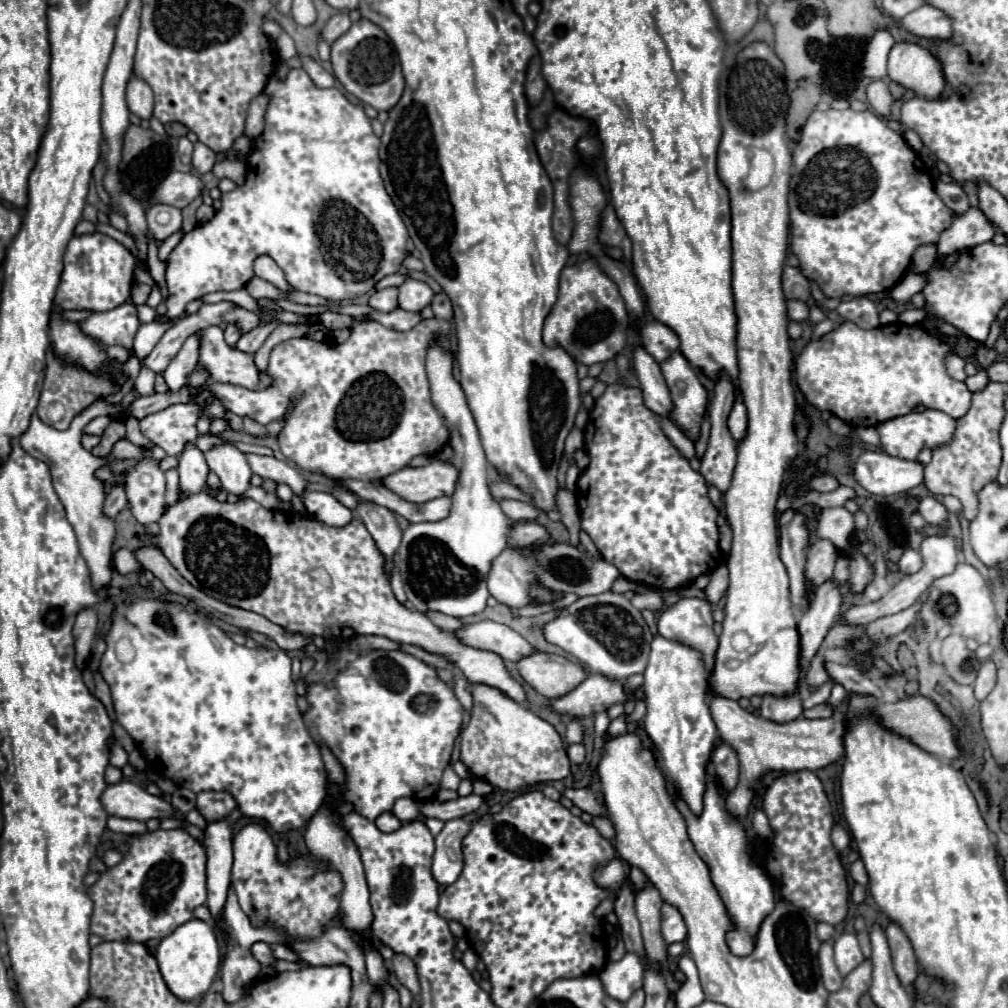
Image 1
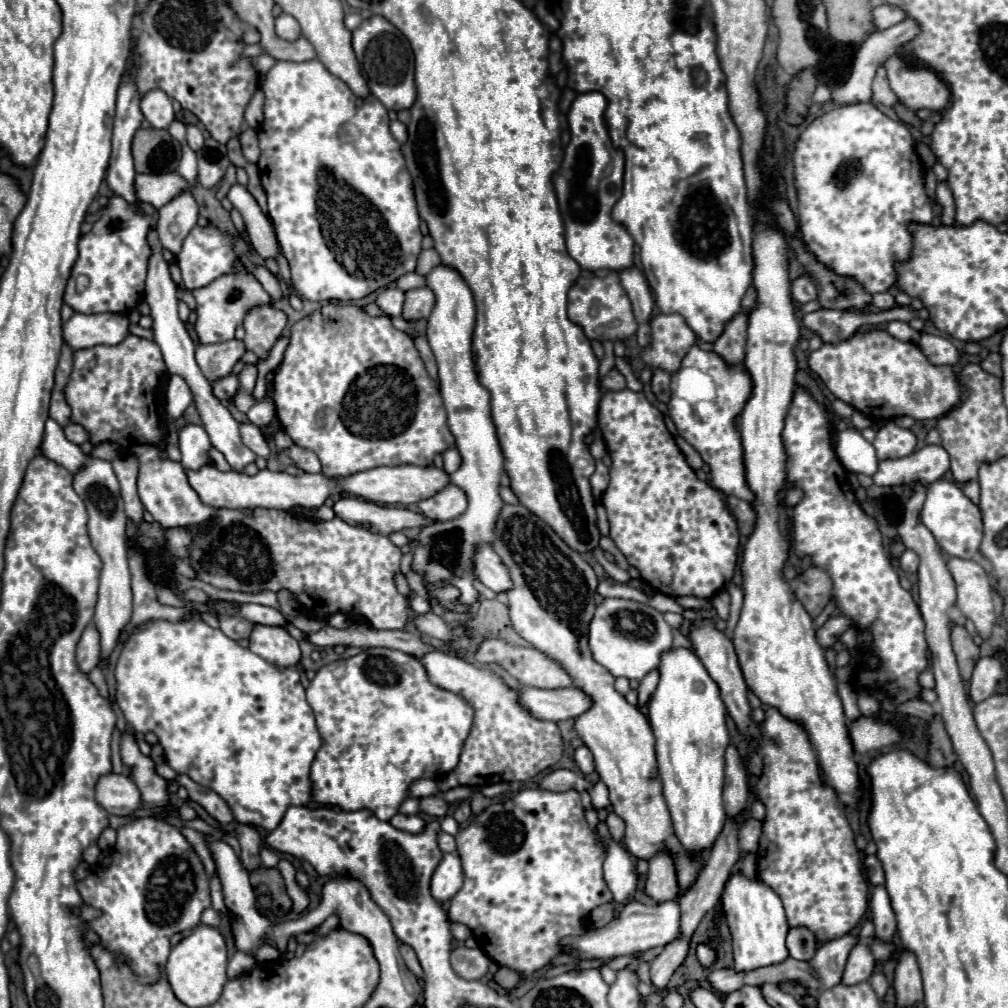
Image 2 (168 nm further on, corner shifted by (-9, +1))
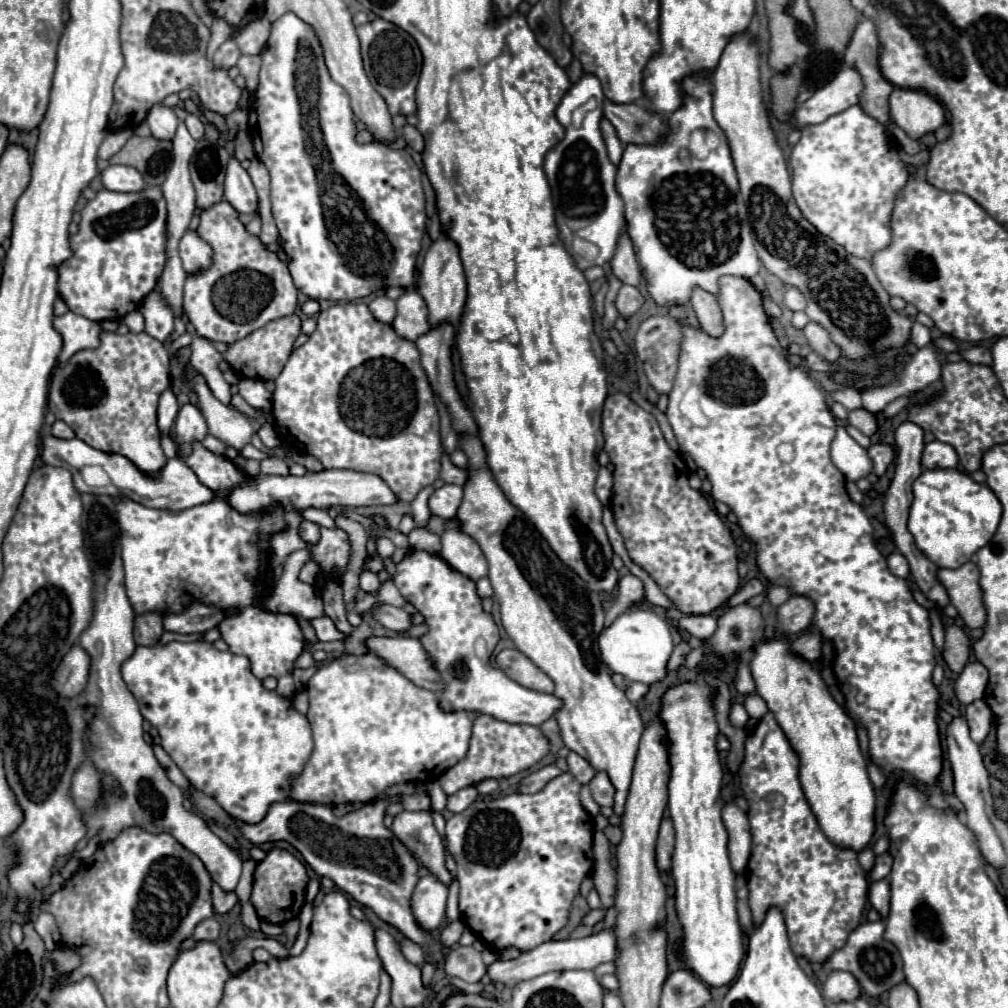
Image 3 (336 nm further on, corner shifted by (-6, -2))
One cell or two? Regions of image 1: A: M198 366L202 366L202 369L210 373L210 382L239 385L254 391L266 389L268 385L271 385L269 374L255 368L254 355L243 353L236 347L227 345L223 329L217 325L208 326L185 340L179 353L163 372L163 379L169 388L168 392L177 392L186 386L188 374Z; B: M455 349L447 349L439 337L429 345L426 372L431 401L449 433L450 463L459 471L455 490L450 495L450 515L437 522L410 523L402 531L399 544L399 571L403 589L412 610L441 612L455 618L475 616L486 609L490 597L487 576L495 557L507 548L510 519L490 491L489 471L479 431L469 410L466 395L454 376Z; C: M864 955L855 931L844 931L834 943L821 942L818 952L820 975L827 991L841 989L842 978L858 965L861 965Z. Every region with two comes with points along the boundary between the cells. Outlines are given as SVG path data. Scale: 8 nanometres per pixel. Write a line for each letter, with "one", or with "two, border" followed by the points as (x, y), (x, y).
A: two, border (198, 333), (198, 349), (198, 365)
B: one
C: two, border (833, 943), (834, 962), (842, 977)

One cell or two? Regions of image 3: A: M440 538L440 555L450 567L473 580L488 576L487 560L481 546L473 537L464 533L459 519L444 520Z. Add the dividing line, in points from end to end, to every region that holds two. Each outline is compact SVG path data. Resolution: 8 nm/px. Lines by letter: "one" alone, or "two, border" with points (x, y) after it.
A: one

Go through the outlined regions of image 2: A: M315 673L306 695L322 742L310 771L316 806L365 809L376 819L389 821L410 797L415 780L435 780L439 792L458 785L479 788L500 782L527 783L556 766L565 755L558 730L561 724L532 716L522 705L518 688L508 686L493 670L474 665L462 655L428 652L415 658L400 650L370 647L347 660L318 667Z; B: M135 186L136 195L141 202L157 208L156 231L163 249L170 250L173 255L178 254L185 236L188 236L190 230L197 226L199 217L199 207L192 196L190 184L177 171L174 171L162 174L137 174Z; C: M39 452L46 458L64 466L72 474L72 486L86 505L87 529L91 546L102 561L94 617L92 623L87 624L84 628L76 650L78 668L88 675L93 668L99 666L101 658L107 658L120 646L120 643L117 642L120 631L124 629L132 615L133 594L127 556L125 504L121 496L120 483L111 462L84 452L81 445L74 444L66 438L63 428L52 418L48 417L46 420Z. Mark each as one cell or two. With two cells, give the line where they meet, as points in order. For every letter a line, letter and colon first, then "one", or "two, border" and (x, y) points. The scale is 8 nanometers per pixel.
A: two, border (419, 658), (433, 683), (457, 693), (473, 709), (473, 722), (457, 764), (437, 781)
B: two, border (190, 192), (177, 195), (157, 209)
C: two, border (92, 623), (99, 634), (100, 655), (102, 657)

